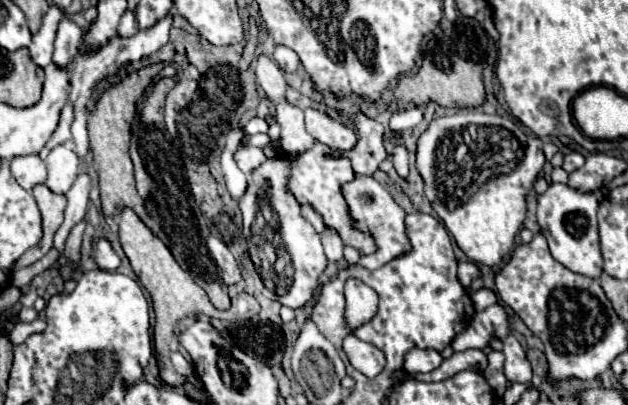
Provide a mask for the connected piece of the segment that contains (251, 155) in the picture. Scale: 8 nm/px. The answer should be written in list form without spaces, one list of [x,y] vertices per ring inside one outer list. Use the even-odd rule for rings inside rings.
[[[239,147],[235,153],[235,163],[245,175],[251,175],[265,159],[265,153],[257,147]]]

